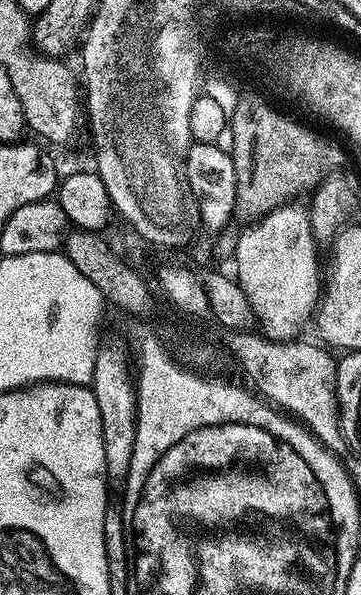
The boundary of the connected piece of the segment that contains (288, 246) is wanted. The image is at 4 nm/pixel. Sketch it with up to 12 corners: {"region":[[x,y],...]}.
{"region":[[276,207],[237,241],[258,330],[291,341],[321,303],[308,208]]}

